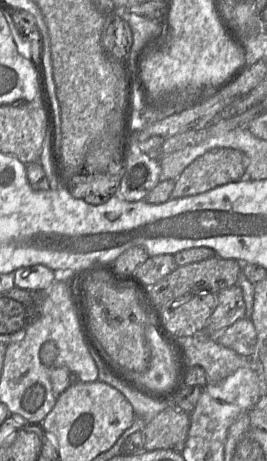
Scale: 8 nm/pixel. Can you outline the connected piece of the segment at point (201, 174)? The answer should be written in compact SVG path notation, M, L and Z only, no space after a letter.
M218 148L189 164L175 179L171 198L205 193L222 185L244 180L248 158L239 150Z

